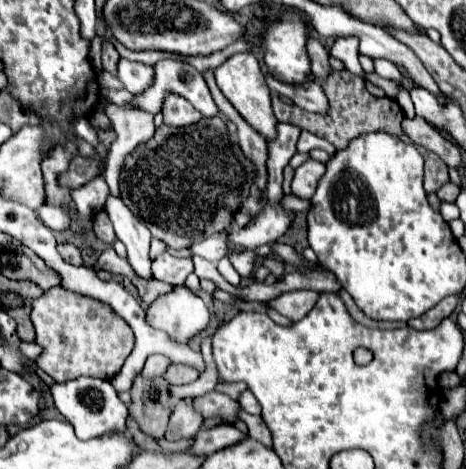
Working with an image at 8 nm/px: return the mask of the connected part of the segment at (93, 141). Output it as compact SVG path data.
M88 117L74 119L74 132L80 138L90 143L93 147L99 144L96 130L91 126Z

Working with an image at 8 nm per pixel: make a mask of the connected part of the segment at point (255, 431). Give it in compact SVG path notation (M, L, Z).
M240 411L240 417L242 417L242 421L248 425L248 431L250 431L250 435L252 435L254 439L260 439L260 441L264 441L268 447L272 447L270 431L266 429L266 425L264 425L264 421L262 421L260 417L250 415L250 413L246 413L246 411Z

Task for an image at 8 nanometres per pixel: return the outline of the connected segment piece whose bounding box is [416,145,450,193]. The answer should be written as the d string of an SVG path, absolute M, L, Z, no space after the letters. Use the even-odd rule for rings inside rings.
M416 145L420 155L424 157L424 189L426 193L436 193L442 185L450 181L448 177L448 165L432 151L428 151L422 145Z

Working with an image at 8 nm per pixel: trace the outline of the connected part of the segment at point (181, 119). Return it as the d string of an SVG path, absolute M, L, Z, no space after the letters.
M176 93L166 95L162 103L162 115L164 115L164 123L172 127L186 127L202 119L202 113L198 113L184 97Z

